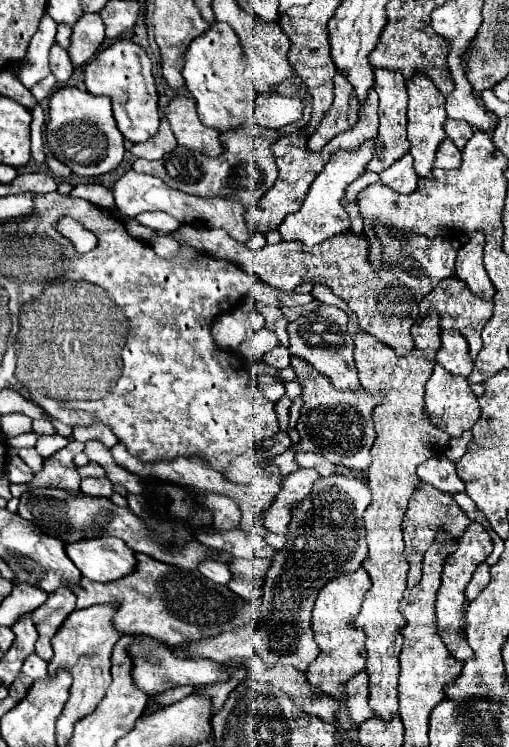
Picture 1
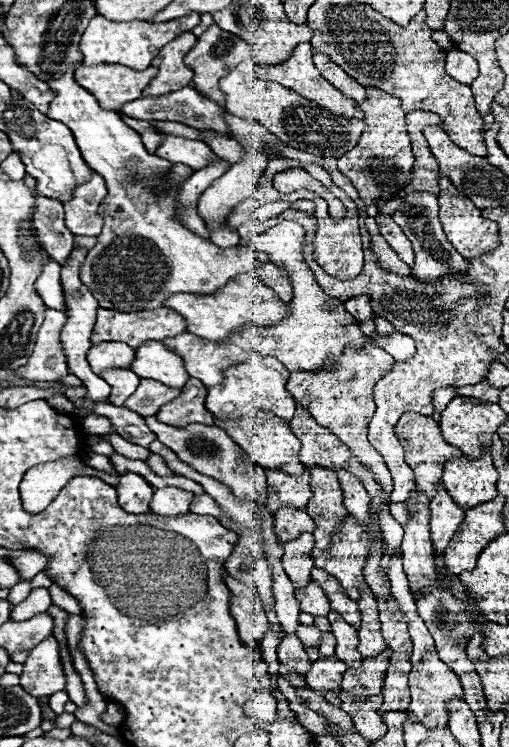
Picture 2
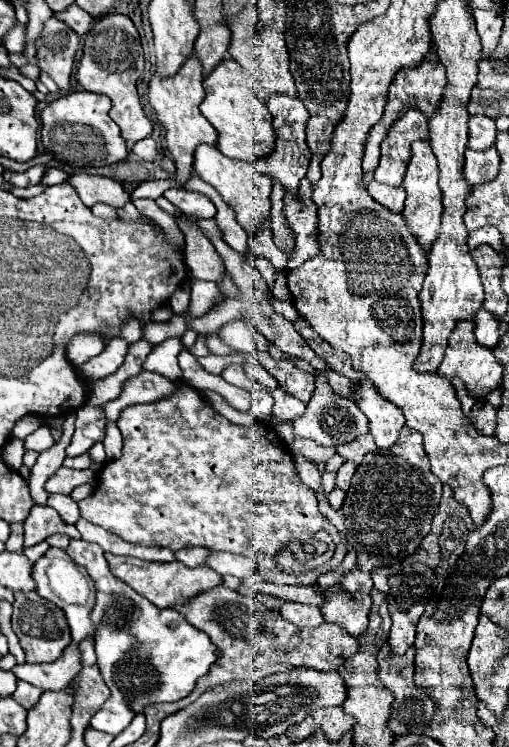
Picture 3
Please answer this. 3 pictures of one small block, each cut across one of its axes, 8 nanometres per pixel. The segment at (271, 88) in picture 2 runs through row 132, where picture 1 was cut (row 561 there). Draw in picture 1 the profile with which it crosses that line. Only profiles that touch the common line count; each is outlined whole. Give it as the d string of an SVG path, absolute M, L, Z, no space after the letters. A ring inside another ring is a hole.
M344 478L340 482L328 482L326 484L328 490L336 490L336 492L312 492L306 500L302 500L302 504L294 510L294 516L288 524L288 546L284 550L280 550L274 558L272 558L272 566L264 584L264 594L262 594L262 606L266 612L270 612L270 622L260 622L254 630L248 628L236 628L232 632L222 632L220 636L214 638L204 638L198 644L190 644L188 648L178 648L178 652L186 654L186 656L202 656L202 658L212 658L218 662L228 662L228 660L248 660L252 654L258 654L266 664L282 664L282 666L294 666L300 672L306 672L310 662L318 656L318 646L314 642L312 630L310 630L310 614L314 608L314 600L318 596L318 592L330 582L334 580L334 576L346 574L346 572L354 572L362 566L362 560L366 558L366 532L364 532L364 510L368 508L372 496L370 490L366 486L366 482L362 480L350 480Z

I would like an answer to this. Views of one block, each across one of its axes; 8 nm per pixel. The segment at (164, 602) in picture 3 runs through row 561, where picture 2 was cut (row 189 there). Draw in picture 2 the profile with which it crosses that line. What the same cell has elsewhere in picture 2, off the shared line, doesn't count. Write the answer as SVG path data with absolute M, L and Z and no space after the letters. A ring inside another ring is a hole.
M74 64L62 76L48 80L50 90L56 92L56 96L48 108L48 118L64 122L72 130L74 140L78 142L78 148L82 150L84 162L106 180L108 194L102 202L102 218L104 218L102 234L96 236L96 246L92 250L88 250L88 256L80 266L80 280L94 294L94 298L100 302L100 306L108 308L108 310L122 310L122 312L124 310L128 310L128 312L130 310L152 310L152 308L160 308L164 304L164 300L170 298L172 294L178 294L178 292L214 294L234 276L262 268L268 262L268 256L254 250L252 246L218 248L212 242L202 240L194 232L184 228L176 216L178 188L172 190L166 198L154 198L154 194L150 194L146 188L142 188L130 180L130 176L134 172L162 174L162 172L170 170L172 164L168 160L162 160L162 158L146 152L140 136L122 122L118 112L102 110L98 106L98 100L88 90L84 90L82 86L78 86L74 82L76 66L80 66L80 64Z

